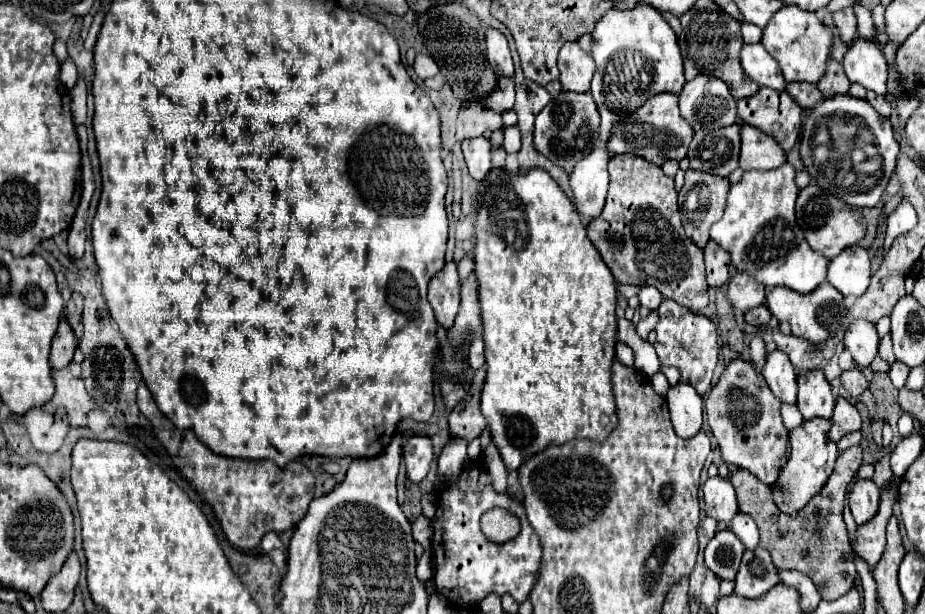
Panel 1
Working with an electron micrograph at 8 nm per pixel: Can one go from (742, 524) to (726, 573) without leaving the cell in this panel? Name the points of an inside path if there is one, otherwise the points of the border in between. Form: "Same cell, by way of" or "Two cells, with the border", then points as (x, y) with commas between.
Two cells, with the border (729, 528), (732, 529), (732, 532), (734, 532), (734, 534), (742, 541), (745, 551)

